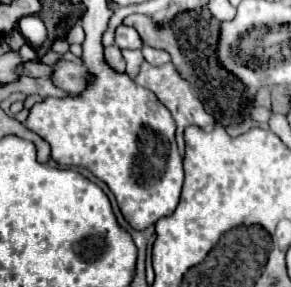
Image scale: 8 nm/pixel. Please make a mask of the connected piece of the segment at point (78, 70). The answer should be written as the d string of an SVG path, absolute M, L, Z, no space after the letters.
M60 60L54 66L54 76L52 82L70 92L70 94L80 94L86 90L86 86L92 82L92 74L88 72L88 68L84 68L80 62L68 62L68 60Z

